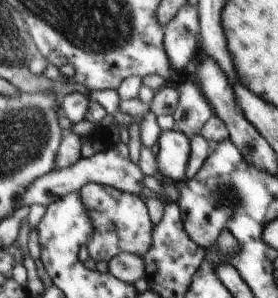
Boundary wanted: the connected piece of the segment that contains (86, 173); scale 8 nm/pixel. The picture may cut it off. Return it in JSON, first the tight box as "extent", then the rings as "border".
{"extent":[17,142,144,207],"border":[[[123,142],[110,143],[108,147],[96,152],[92,157],[80,158],[74,165],[67,168],[54,168],[46,175],[35,179],[23,193],[17,204],[20,206],[44,205],[48,207],[57,199],[63,198],[71,193],[79,193],[80,189],[87,183],[96,182],[105,186],[112,186],[123,192],[137,196],[142,195],[144,187],[144,173],[138,164],[134,163],[128,154],[128,146]]]}

